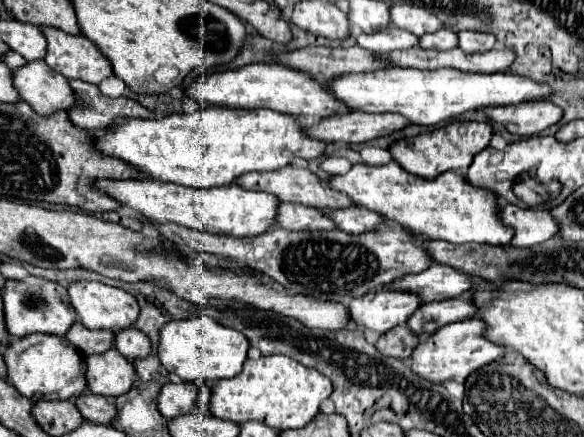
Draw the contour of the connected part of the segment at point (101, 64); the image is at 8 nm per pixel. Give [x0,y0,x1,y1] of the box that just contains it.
[42,27,112,85]

